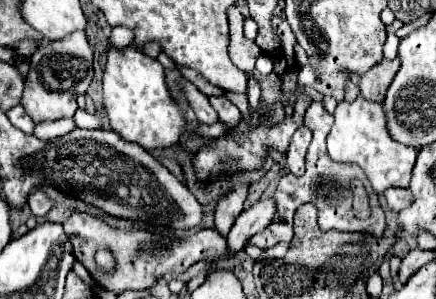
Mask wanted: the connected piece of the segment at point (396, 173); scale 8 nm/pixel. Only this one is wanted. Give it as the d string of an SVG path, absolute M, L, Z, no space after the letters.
M358 96L352 104L340 102L336 106L334 118L336 122L328 134L328 154L334 160L358 164L378 194L382 194L390 186L406 188L410 184L418 150L414 146L406 146L392 140L386 128L386 114L382 104L368 102Z

